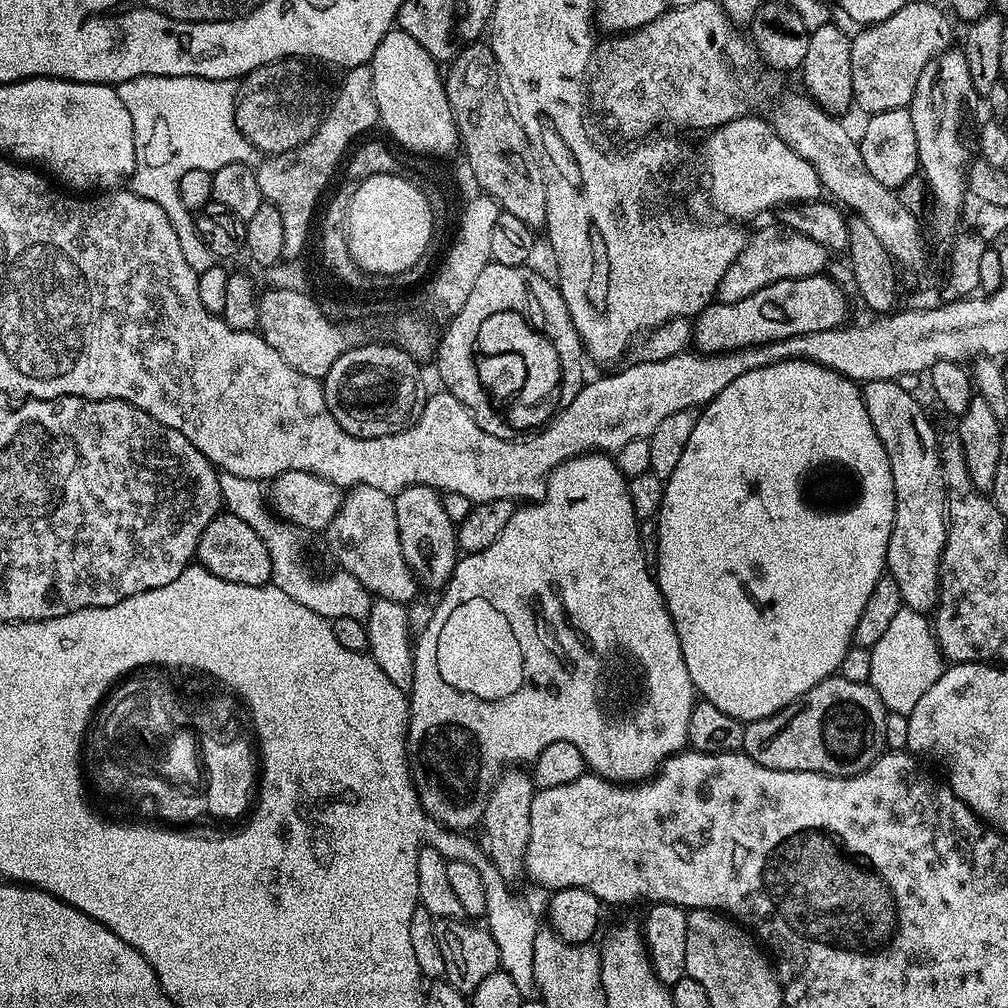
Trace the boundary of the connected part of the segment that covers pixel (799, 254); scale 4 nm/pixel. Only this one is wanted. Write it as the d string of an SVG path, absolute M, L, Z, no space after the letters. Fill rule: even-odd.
M783 226L764 228L756 237L749 239L744 245L742 254L726 270L722 282L718 286L715 299L721 304L742 302L742 298L750 298L758 290L783 280L797 280L807 276L819 276L825 271L830 253L814 238L806 238Z

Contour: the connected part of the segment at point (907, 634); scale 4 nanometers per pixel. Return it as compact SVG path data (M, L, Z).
M901 606L898 614L890 621L886 634L870 649L870 676L867 683L882 698L884 707L889 712L910 713L918 706L918 698L938 682L944 673L946 664L934 643L930 631L930 620L925 613L915 612L912 608Z

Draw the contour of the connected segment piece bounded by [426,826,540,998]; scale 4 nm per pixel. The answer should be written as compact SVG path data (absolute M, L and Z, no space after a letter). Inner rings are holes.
M443 826L434 829L436 831L427 833L429 845L438 850L445 859L466 861L468 865L478 870L478 876L486 890L486 906L484 918L486 926L498 946L500 968L512 978L517 990L523 997L531 997L535 991L535 980L533 970L534 938L537 936L540 924L529 904L518 896L514 896L509 888L509 883L502 878L498 868L488 856L487 851L472 840L467 833L460 830L449 830ZM429 838L429 840L428 840Z

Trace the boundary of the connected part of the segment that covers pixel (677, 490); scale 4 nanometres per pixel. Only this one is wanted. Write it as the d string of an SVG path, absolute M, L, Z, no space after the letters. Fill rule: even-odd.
M783 360L770 366L762 366L758 370L750 370L750 374L742 374L742 378L734 378L734 382L730 382L730 386L726 386L726 390L722 390L710 403L703 405L696 417L694 431L690 433L690 442L686 442L686 446L682 450L682 462L678 462L678 466L674 466L674 474L670 474L664 480L664 497L660 503L658 513L660 537L654 549L654 555L656 555L656 560L654 556L656 584L660 588L670 618L674 622L674 630L678 634L682 658L686 662L686 670L690 674L697 693L703 699L709 700L714 706L718 706L718 710L726 710L726 714L730 714L742 722L747 722L774 715L775 712L782 710L788 704L793 704L802 694L806 694L806 690L810 690L818 682L822 682L833 675L839 669L843 656L853 646L854 626L858 626L858 618L862 618L862 606L866 606L874 586L878 586L880 577L885 575L888 543L890 542L890 530L894 526L895 509L896 495L894 494L894 476L890 470L890 458L870 422L870 414L866 414L864 397L857 381L848 380L844 376L840 376L834 369L823 368L821 364L815 364L809 360Z

